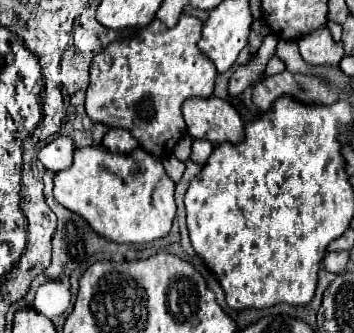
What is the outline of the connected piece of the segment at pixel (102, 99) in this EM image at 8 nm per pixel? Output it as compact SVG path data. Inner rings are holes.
M180 16L174 28L166 28L160 20L154 20L138 36L130 40L118 40L94 56L90 64L90 86L86 90L86 114L108 128L124 128L132 132L140 148L166 160L172 156L176 142L186 134L186 122L182 118L182 104L194 96L210 96L214 90L216 68L198 50L202 22L194 16Z

